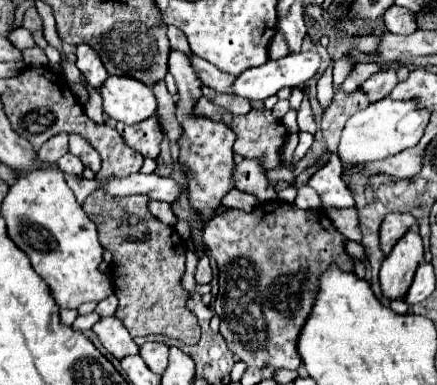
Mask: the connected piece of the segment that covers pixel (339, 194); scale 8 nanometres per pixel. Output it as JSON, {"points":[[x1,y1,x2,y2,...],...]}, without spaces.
{"points":[[331,157,331,161,321,167,311,179,309,187,317,191,321,197,323,209,345,209,345,207,355,207,351,191,345,187,341,179,341,161,339,157]]}

